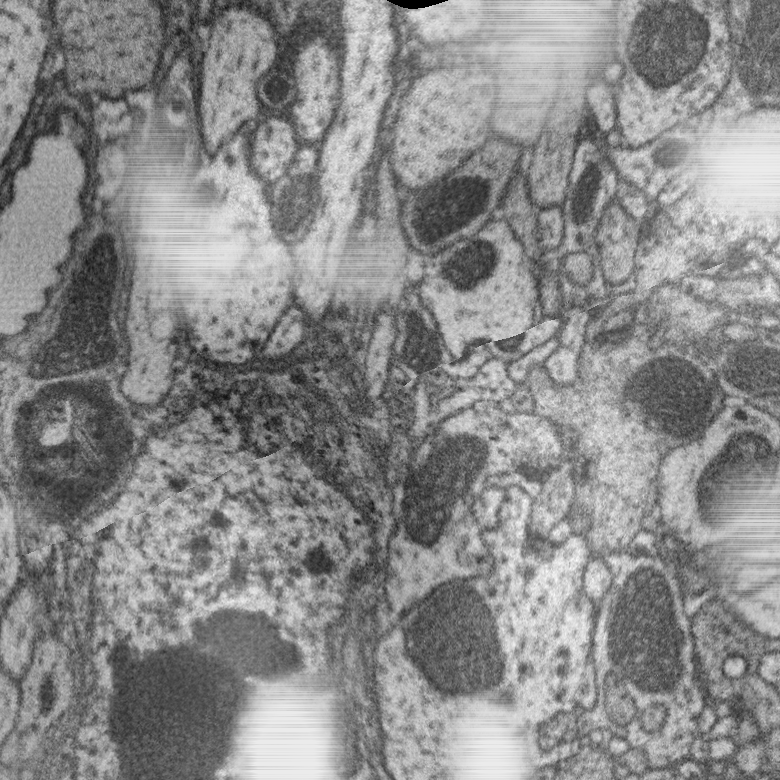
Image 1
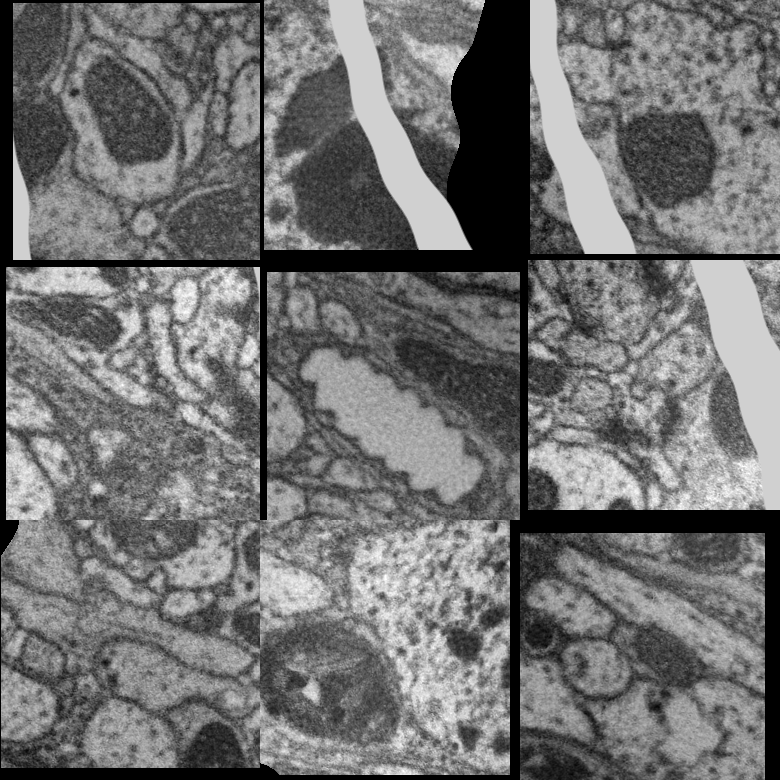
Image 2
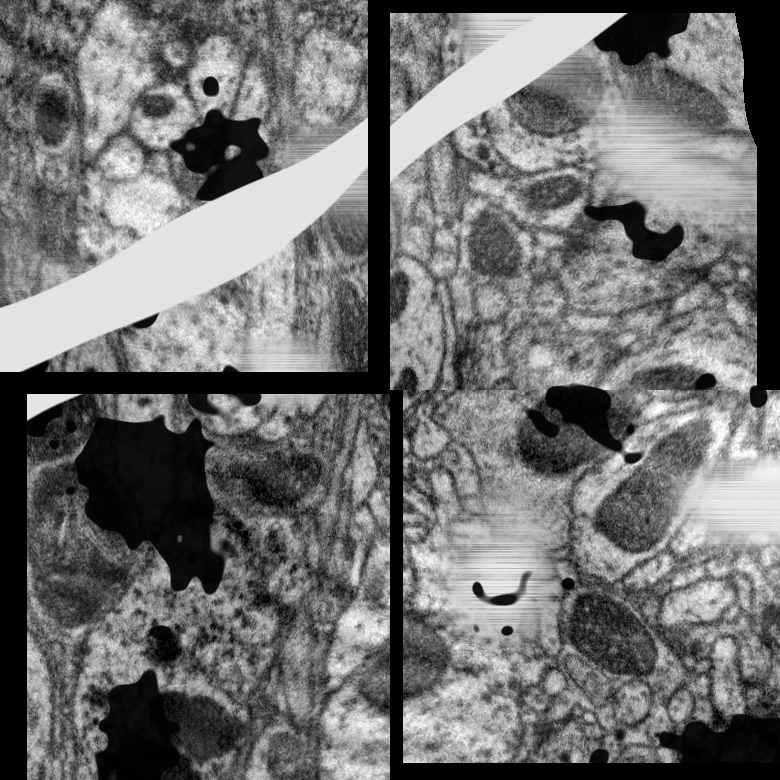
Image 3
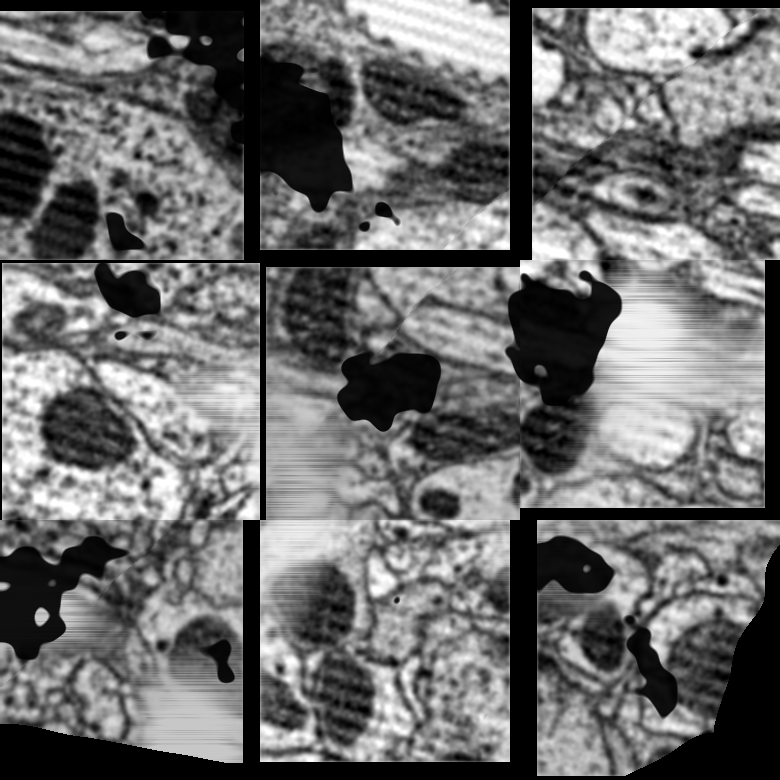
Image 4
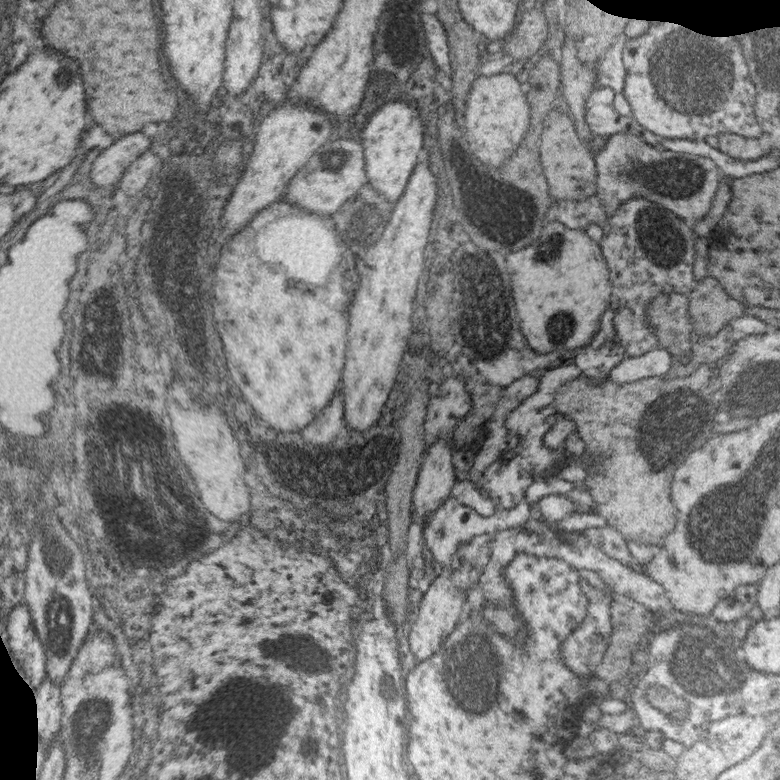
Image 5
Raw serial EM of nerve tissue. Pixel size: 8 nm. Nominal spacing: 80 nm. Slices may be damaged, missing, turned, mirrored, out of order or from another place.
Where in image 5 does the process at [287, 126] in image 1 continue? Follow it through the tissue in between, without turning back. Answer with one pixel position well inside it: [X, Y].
[335, 173]

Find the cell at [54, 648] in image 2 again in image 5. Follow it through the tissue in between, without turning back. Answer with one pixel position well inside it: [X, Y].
[533, 31]

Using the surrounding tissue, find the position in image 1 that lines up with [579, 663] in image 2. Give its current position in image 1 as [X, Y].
[264, 136]

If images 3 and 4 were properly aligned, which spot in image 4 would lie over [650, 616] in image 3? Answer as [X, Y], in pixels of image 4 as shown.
[100, 658]

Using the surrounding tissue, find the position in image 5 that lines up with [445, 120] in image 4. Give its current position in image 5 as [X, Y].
[127, 290]

